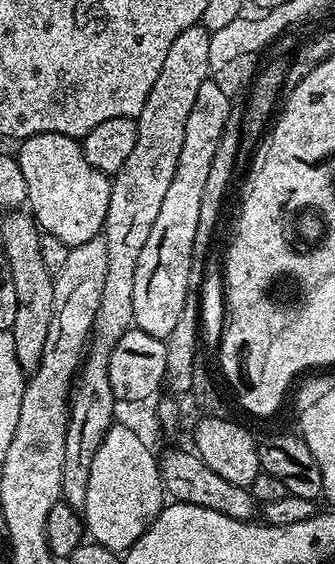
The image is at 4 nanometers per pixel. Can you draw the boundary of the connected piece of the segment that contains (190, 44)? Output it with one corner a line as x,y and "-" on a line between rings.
197,23
186,27
174,43
170,43
170,51
166,51
166,60
162,63
162,71
158,71
158,79
154,79
154,87
150,87
150,95
146,95
146,107
142,107
140,116
135,118
138,127
138,140
126,158
126,163
111,178
110,207
106,207
106,219
102,230
102,238
106,243
106,279
102,288
101,302
91,329
90,340
86,346
86,358
79,370
79,379
73,392
66,431
65,450
62,461
61,500
77,511
82,511
86,503
87,484
90,481
90,470
94,457
98,453
102,439
112,428
115,419
114,411
118,408
109,379
110,355
114,347
118,347
118,339
133,328
134,322
134,271
138,267
138,255
142,255
142,246
154,227
154,219
158,219
158,211
162,208
162,199
166,199
166,191
170,187
170,179
174,179
174,167
178,167
178,155
182,155
182,139
186,139
186,119
190,119
190,110
194,108
194,99
198,99
198,87
209,80
213,72
210,67
210,39
212,34

